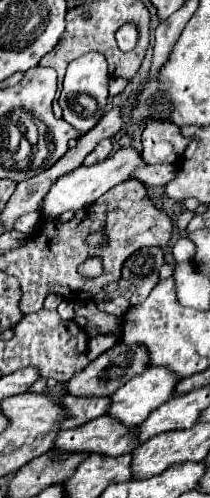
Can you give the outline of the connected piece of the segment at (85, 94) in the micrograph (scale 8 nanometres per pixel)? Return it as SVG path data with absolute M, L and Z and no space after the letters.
M86 53L76 61L72 61L66 69L64 87L58 99L64 111L64 121L68 121L80 135L84 135L104 115L106 99L108 99L108 65L104 57L100 57L100 53Z

